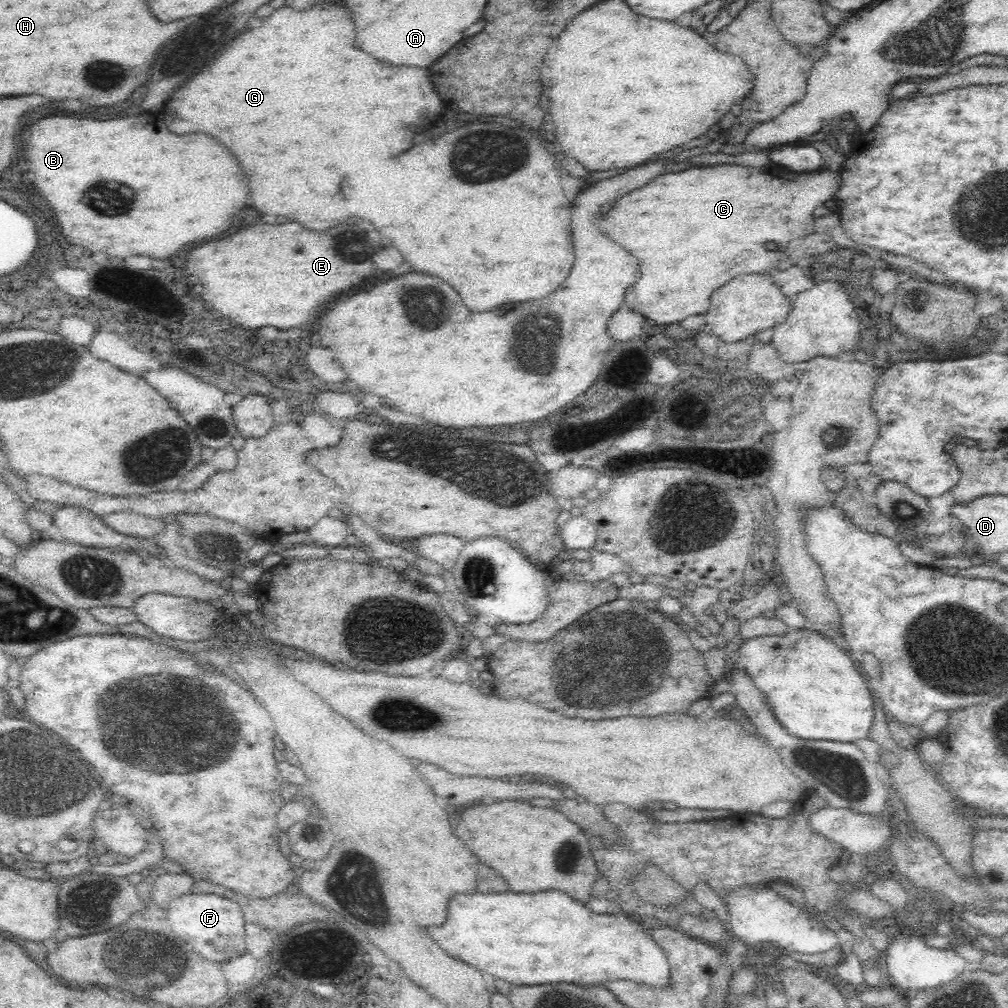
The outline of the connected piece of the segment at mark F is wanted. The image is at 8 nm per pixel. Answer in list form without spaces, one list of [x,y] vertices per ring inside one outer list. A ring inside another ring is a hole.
[[[184,894],[174,898],[168,908],[168,924],[178,930],[182,938],[204,958],[212,962],[224,962],[234,954],[244,954],[244,916],[236,902],[220,898],[216,894]]]

